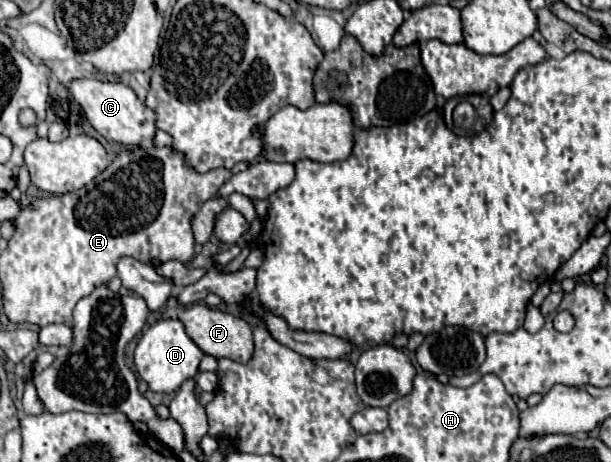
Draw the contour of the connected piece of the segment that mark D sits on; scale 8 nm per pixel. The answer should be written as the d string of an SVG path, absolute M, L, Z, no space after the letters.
M162 319L148 327L134 349L134 365L148 387L180 387L188 377L196 377L198 363L204 357L200 347L186 335L178 319Z

